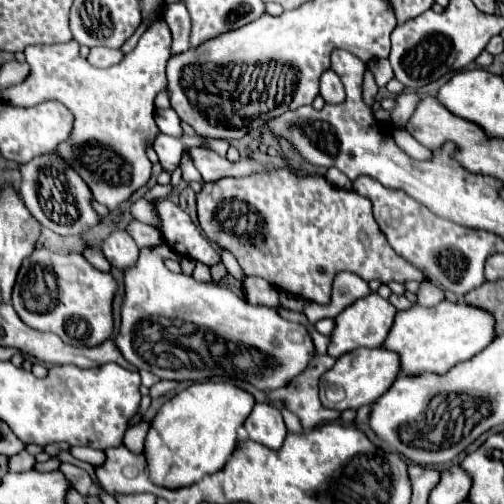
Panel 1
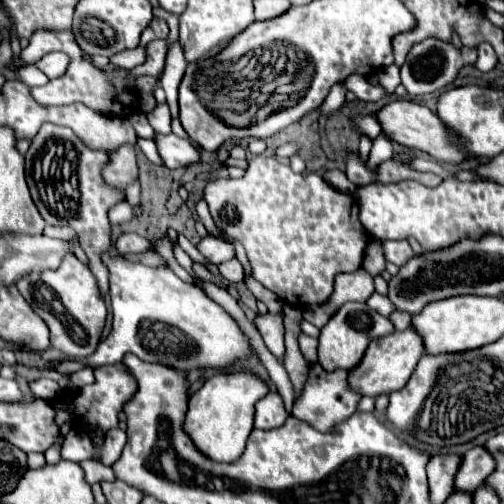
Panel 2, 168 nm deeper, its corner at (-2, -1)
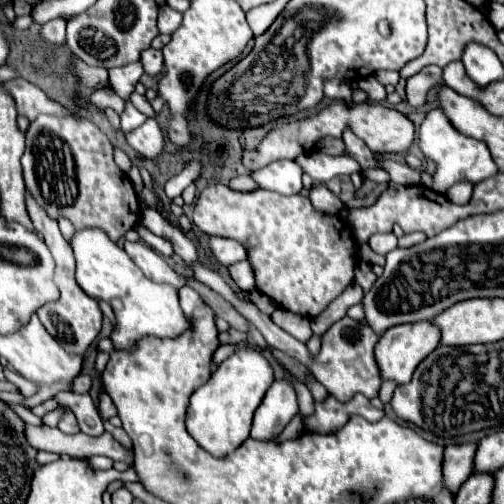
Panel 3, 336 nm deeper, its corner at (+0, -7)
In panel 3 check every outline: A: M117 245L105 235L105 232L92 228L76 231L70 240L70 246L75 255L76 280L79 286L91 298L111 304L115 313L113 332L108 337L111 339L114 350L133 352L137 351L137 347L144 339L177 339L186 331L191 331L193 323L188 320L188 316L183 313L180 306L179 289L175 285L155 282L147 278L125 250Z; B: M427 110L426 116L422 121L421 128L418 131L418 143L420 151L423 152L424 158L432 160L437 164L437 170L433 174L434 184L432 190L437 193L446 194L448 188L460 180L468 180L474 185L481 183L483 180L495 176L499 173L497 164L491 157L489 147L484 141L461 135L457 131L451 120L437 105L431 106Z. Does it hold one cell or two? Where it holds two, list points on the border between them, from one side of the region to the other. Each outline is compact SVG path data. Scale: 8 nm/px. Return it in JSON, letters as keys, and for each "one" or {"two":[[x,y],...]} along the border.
{"A":"one","B":"one"}

